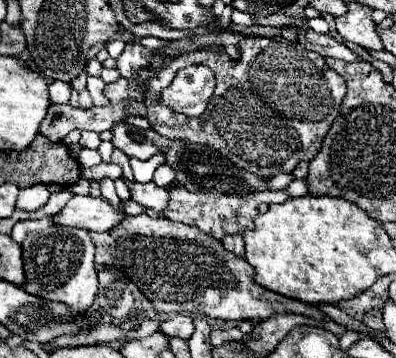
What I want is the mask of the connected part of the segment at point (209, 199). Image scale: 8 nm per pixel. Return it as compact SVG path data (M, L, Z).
M173 188L169 190L169 206L163 210L163 216L177 220L177 222L185 222L191 226L197 226L199 230L203 230L205 234L211 234L213 238L223 238L227 234L235 234L241 232L243 228L251 228L253 226L253 218L257 216L257 206L261 202L265 204L281 204L285 200L289 200L287 190L265 190L265 192L253 192L247 196L235 196L235 194L217 194L215 190L197 190L197 192L189 192L186 188Z

